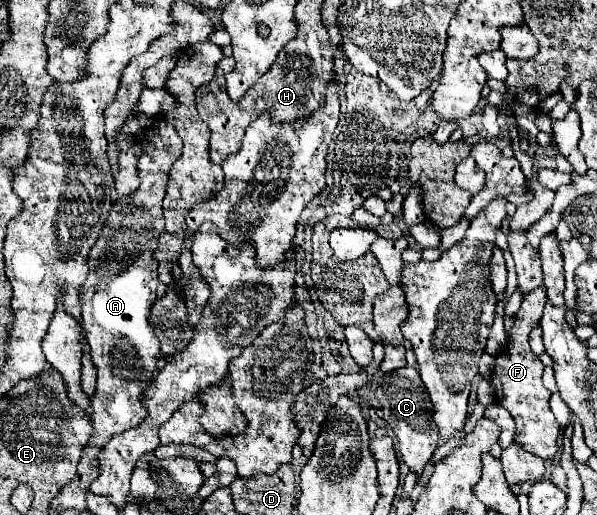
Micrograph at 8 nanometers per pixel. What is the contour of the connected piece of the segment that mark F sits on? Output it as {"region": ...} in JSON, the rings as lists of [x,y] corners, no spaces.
{"region":[[[532,292],[532,294],[524,296],[522,306],[520,306],[518,314],[514,316],[514,326],[510,330],[512,342],[496,358],[496,364],[494,364],[494,370],[492,370],[492,380],[496,380],[494,386],[496,386],[498,398],[500,398],[498,402],[512,414],[512,418],[516,422],[516,438],[530,452],[538,454],[544,460],[550,460],[558,452],[556,436],[560,434],[560,426],[556,426],[556,418],[554,418],[552,410],[548,406],[550,392],[542,384],[542,370],[544,370],[542,362],[530,350],[530,344],[528,344],[530,330],[534,326],[538,326],[538,320],[542,318],[544,300],[546,300],[546,292]]]}

